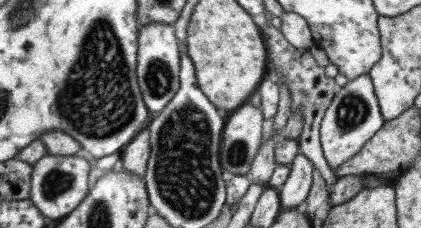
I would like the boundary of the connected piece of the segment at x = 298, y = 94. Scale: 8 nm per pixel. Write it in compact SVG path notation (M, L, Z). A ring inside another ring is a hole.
M268 26L261 29L261 32L264 34L266 45L269 49L273 78L280 85L286 84L287 88L290 88L290 91L293 93L292 114L300 112L304 120L302 135L298 139L301 154L311 161L313 167L316 168L324 178L327 200L330 201L332 186L334 186L338 177L335 177L333 170L329 168L329 164L325 160L320 144L319 128L321 119L325 115L324 109L329 107L328 103L330 103L332 95L336 95L336 85L334 85L332 79L328 79L328 77L324 75L324 69L314 63L314 59L310 57L310 52L302 48L294 47L294 45L286 39L285 33L282 30Z

